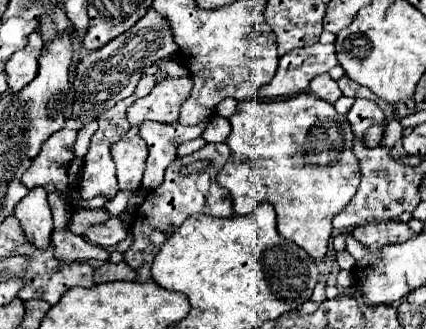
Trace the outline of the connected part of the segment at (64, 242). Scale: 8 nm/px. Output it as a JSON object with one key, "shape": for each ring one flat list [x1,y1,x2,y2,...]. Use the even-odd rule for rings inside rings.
{"shape":[[69,228,65,230,55,230,51,234,51,242,55,248,57,260,69,264,69,262,81,262,81,260,107,260,109,252,101,246,89,244,83,240,83,236,73,234]]}

